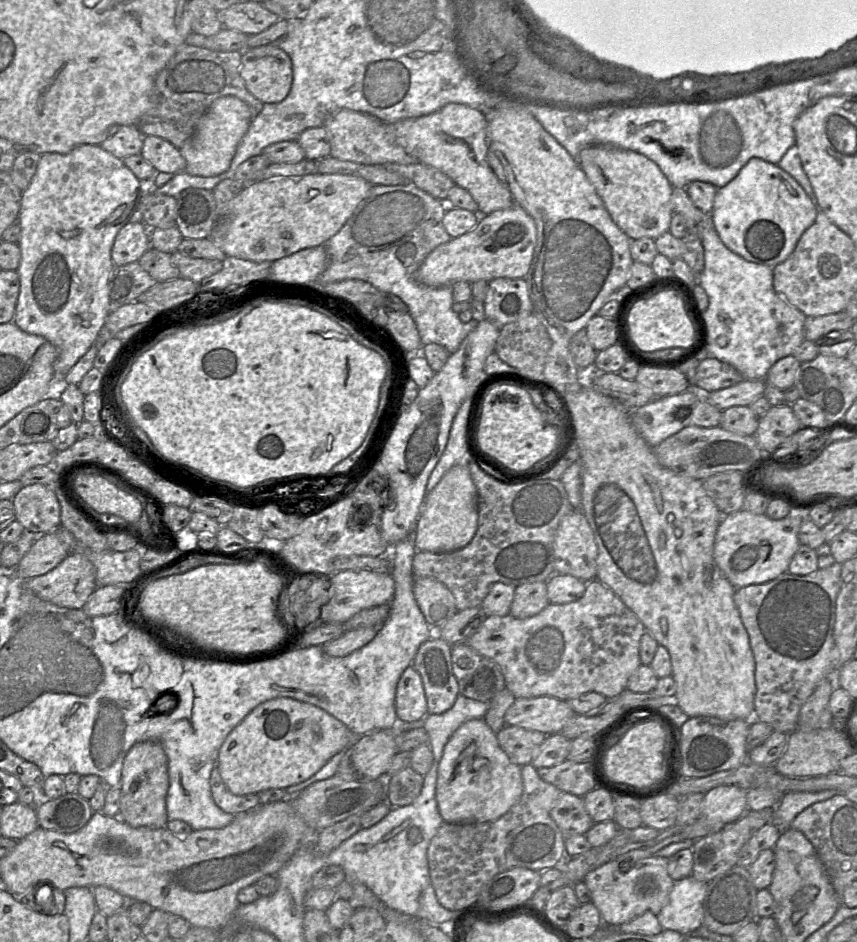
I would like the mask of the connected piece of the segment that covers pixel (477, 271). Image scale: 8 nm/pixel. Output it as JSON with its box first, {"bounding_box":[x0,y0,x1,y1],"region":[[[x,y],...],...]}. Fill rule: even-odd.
{"bounding_box":[415,205,537,286],"region":[[[519,205],[487,214],[474,229],[437,246],[425,258],[415,279],[428,286],[452,285],[457,281],[489,282],[495,278],[521,279],[533,258],[537,228],[533,218]]]}

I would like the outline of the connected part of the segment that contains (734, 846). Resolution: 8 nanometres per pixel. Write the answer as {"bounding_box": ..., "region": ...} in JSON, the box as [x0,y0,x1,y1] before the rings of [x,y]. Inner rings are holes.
{"bounding_box":[691,809,772,883],"region":[[[772,809],[747,811],[738,820],[725,825],[721,830],[695,840],[691,847],[693,854],[692,877],[698,881],[709,883],[715,877],[733,868],[738,863],[743,845],[757,830],[770,821],[772,821]]]}

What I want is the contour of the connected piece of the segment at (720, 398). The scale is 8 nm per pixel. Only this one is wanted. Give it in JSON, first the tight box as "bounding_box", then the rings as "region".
{"bounding_box":[705,380,767,411],"region":[[[743,380],[742,382],[709,394],[705,399],[720,411],[734,406],[750,406],[763,396],[767,383],[765,380]]]}

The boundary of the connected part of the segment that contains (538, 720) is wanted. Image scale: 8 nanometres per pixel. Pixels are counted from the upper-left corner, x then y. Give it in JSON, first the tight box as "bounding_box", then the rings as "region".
{"bounding_box":[504,697,574,735],"region":[[[554,697],[517,698],[506,711],[504,722],[551,735],[560,733],[574,714],[567,701]]]}

